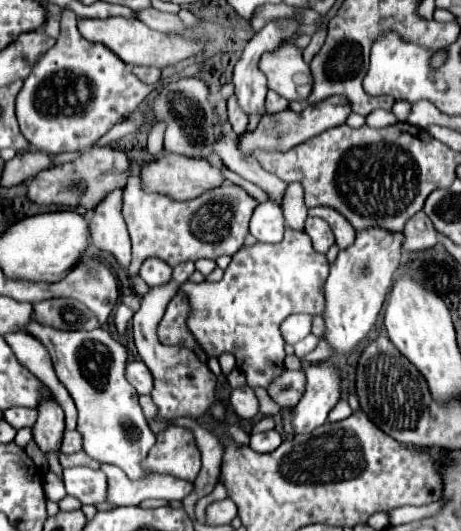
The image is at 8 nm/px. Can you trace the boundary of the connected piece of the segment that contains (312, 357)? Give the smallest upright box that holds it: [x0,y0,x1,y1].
[304,340,332,364]

